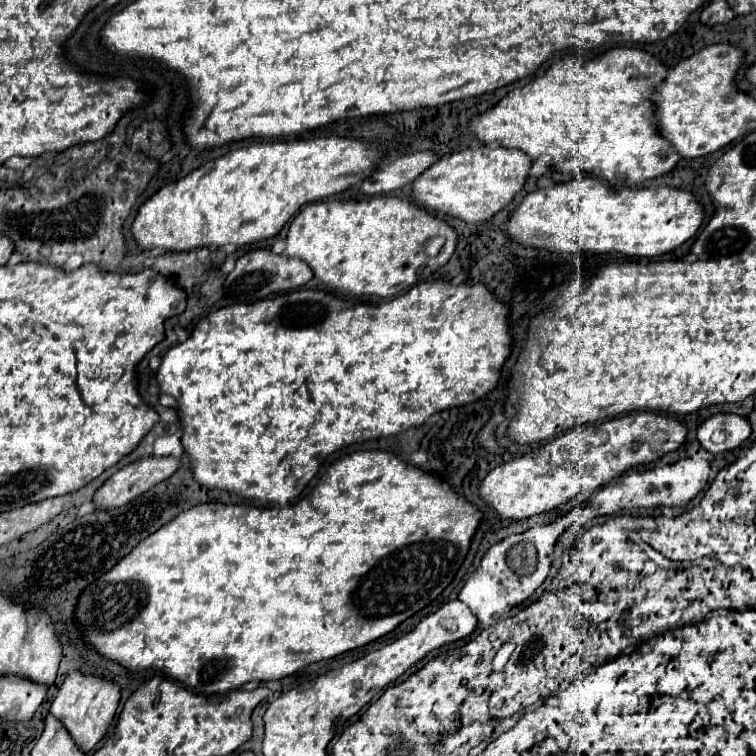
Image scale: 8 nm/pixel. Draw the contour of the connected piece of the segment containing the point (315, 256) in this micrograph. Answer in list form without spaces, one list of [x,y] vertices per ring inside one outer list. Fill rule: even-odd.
[[[374,196],[368,200],[306,204],[288,228],[282,254],[304,260],[316,280],[340,294],[378,294],[392,298],[426,280],[432,272],[444,266],[454,248],[456,234],[446,222],[406,198]],[[434,236],[444,238],[444,244],[438,254],[430,256],[426,254],[426,242]]]

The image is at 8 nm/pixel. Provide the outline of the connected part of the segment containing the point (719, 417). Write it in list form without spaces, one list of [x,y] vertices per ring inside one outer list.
[[[730,412],[714,414],[698,426],[698,442],[702,444],[704,450],[712,454],[740,446],[744,440],[750,438],[750,434],[752,428],[748,418]]]

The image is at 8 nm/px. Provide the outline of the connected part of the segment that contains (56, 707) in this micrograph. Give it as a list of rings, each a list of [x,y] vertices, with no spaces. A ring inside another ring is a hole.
[[[70,672],[58,690],[58,696],[52,702],[50,714],[64,724],[64,728],[68,730],[72,740],[78,746],[82,746],[80,748],[82,752],[88,754],[106,736],[108,726],[112,724],[112,720],[116,716],[118,702],[120,702],[120,690],[116,684],[102,680],[102,678],[84,676],[80,672]]]

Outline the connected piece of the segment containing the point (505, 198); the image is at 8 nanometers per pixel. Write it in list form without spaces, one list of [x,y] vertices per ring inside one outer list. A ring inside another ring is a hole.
[[[494,146],[466,148],[462,152],[440,158],[430,168],[426,168],[410,184],[412,200],[430,212],[454,216],[464,222],[482,222],[492,218],[514,198],[516,192],[520,192],[530,166],[530,158],[520,150]]]

